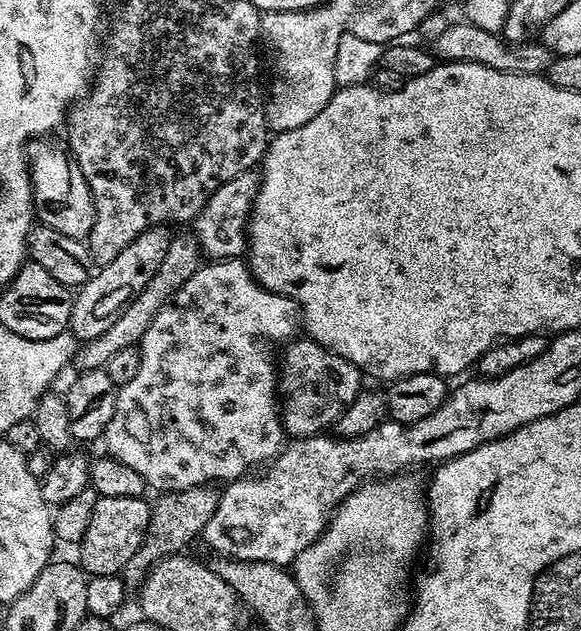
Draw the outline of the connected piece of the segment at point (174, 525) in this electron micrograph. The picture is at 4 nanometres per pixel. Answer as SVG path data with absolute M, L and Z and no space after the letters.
M199 485L187 488L185 491L167 492L157 496L157 502L152 503L150 522L141 550L137 550L137 553L129 558L121 573L128 591L136 591L143 584L148 570L157 561L182 553L190 540L194 537L196 539L202 533L203 528L216 512L220 495L216 487Z

